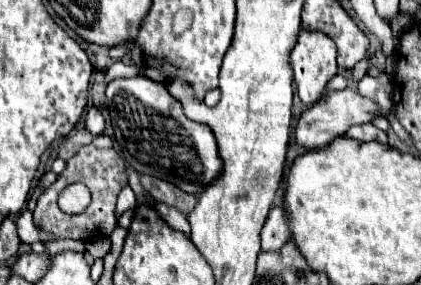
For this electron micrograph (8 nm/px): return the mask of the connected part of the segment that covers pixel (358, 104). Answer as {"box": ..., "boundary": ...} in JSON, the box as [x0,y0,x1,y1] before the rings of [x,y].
{"box":[296,89,378,149],"boundary":[[[344,89],[344,91],[330,91],[326,95],[326,99],[322,99],[322,103],[314,103],[314,107],[308,107],[298,123],[296,123],[296,143],[304,149],[320,149],[326,147],[334,137],[344,135],[352,125],[358,123],[370,123],[372,117],[378,113],[378,107],[360,97],[356,91],[352,89]]]}

